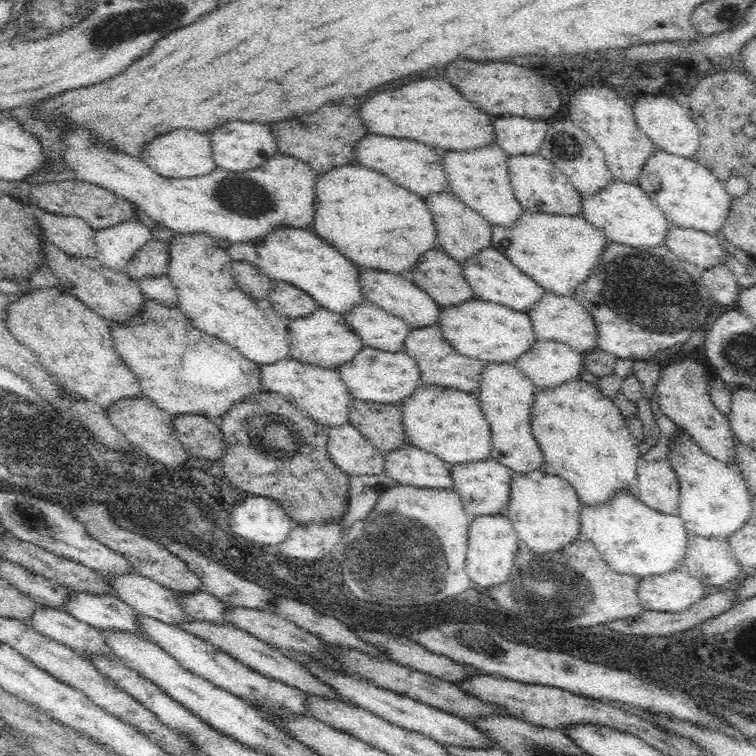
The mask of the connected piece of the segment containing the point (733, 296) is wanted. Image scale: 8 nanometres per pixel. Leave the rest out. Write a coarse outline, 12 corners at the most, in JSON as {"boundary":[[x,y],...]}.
{"boundary":[[724,263],[703,270],[714,305],[738,301],[742,288]]}

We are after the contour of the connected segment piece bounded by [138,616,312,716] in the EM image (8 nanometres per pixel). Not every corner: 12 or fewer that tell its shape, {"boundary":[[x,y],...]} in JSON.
{"boundary":[[146,616],[182,668],[252,705],[312,716],[303,690],[250,670],[184,628]]}

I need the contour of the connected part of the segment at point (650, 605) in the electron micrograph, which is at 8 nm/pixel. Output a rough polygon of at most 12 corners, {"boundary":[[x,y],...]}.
{"boundary":[[680,569],[644,578],[646,609],[680,612],[706,596],[697,578]]}

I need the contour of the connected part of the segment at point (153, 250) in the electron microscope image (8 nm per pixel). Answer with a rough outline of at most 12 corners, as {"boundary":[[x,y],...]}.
{"boundary":[[150,238],[128,262],[134,281],[167,276],[170,242]]}

